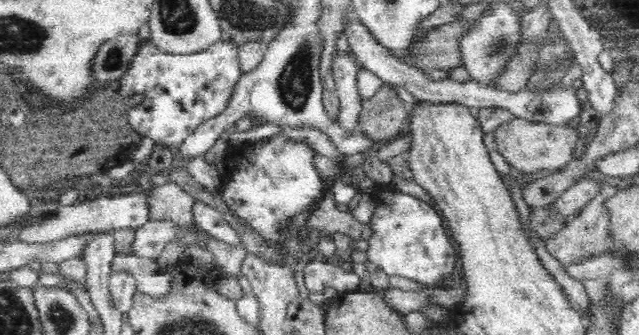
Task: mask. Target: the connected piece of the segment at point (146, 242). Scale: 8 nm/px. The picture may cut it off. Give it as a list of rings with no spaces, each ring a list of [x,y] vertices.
[[[147,221],[143,226],[136,228],[136,237],[129,252],[116,254],[157,259],[177,232],[182,230],[177,229],[173,221]]]

